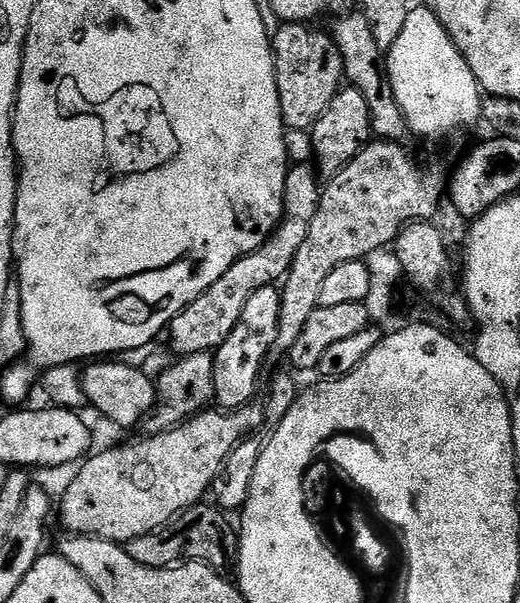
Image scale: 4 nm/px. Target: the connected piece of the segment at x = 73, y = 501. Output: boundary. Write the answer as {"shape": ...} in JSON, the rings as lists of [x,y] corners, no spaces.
{"shape":[[[205,409],[179,427],[148,435],[137,443],[128,443],[113,451],[97,450],[91,457],[85,458],[79,464],[80,472],[69,481],[60,503],[58,499],[58,511],[61,511],[60,519],[65,527],[63,530],[74,535],[93,535],[111,543],[127,545],[134,537],[142,537],[154,529],[164,527],[181,511],[197,506],[203,500],[200,498],[211,492],[212,483],[218,477],[228,454],[242,442],[241,416],[212,410]]]}

